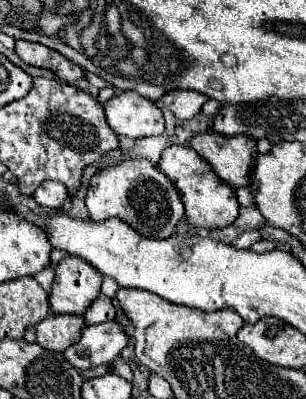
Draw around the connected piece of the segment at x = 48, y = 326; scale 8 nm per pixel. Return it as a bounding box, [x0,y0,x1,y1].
[37,313,85,351]

